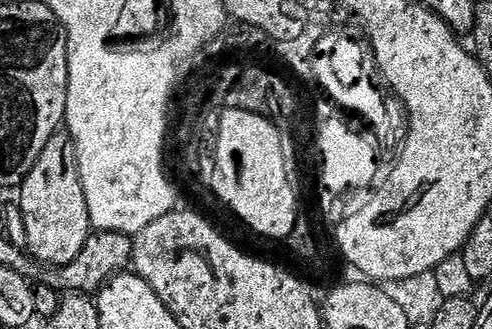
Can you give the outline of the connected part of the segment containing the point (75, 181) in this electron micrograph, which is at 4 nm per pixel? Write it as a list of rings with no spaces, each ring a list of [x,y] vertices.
[[[60,142],[48,144],[31,174],[19,185],[19,207],[29,239],[27,252],[34,261],[68,266],[89,241],[91,225],[84,188],[77,173],[74,153]]]

